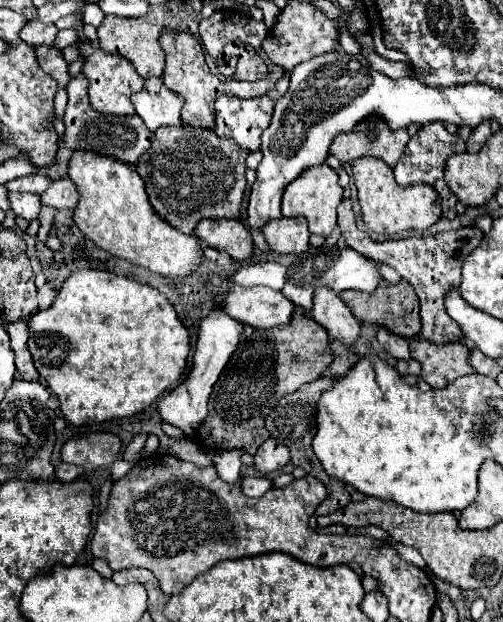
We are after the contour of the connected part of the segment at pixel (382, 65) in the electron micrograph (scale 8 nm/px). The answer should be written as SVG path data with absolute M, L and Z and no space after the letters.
M362 46L362 54L368 58L368 62L372 64L374 70L390 76L390 78L404 78L404 76L414 76L414 68L406 62L392 62L386 60L382 56L378 56L376 52L372 52L368 46Z

